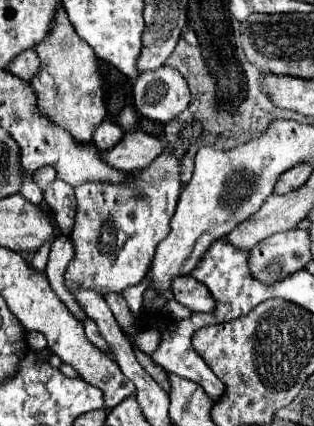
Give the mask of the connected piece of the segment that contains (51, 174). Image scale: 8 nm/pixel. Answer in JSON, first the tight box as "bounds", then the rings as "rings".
{"bounds":[35,165,57,191],"rings":[[[47,165],[47,167],[43,167],[43,169],[39,169],[39,171],[35,173],[35,183],[45,191],[45,187],[47,187],[49,183],[53,183],[53,181],[55,181],[55,177],[57,177],[55,167]]]}

